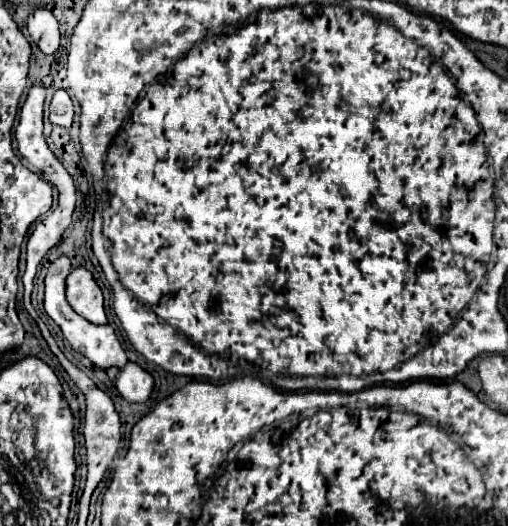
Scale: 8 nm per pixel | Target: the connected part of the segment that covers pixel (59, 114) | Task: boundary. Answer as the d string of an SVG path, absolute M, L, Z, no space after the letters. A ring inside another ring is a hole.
M58 89L50 103L50 121L52 125L60 125L64 129L70 129L74 123L74 105L70 95L64 89Z

